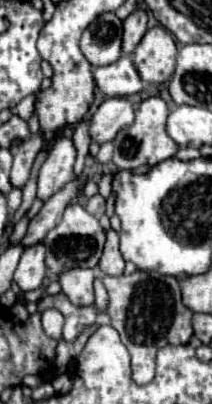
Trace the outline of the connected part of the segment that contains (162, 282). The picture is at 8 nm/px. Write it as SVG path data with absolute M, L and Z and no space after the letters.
M135 270L129 276L103 276L103 284L109 292L109 324L119 332L123 344L131 354L133 380L137 384L147 384L153 380L155 356L159 348L165 348L167 344L189 344L193 336L193 312L181 302L179 280L173 276L163 276L159 272Z

